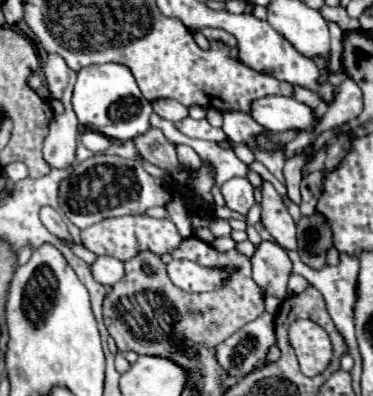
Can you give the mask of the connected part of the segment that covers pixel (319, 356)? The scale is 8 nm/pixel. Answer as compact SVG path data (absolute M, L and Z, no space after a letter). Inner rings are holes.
M298 319L290 325L290 345L298 355L300 369L306 377L326 371L332 361L332 343L328 333L314 321Z

